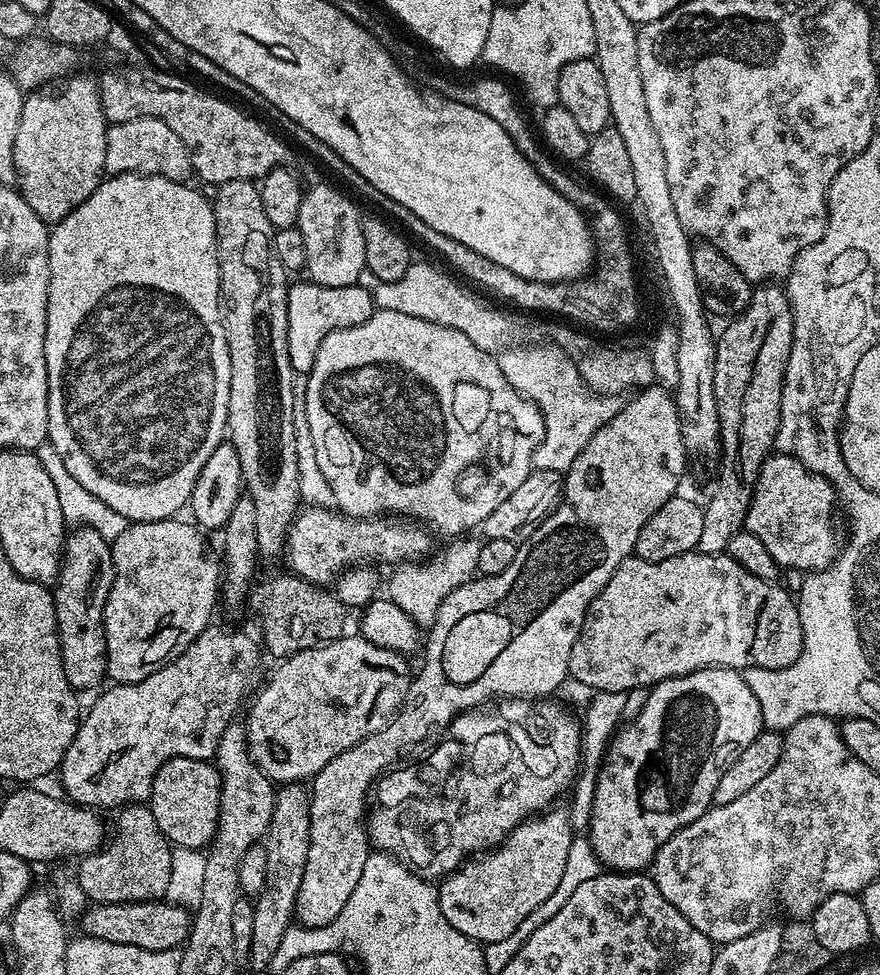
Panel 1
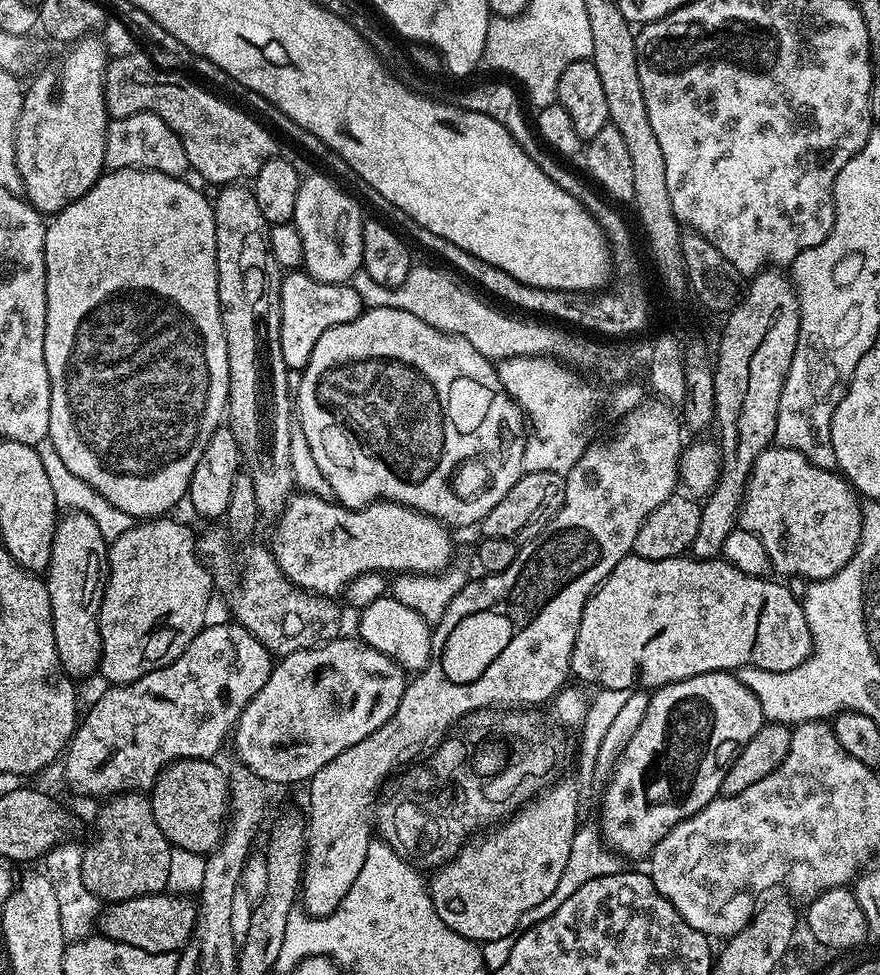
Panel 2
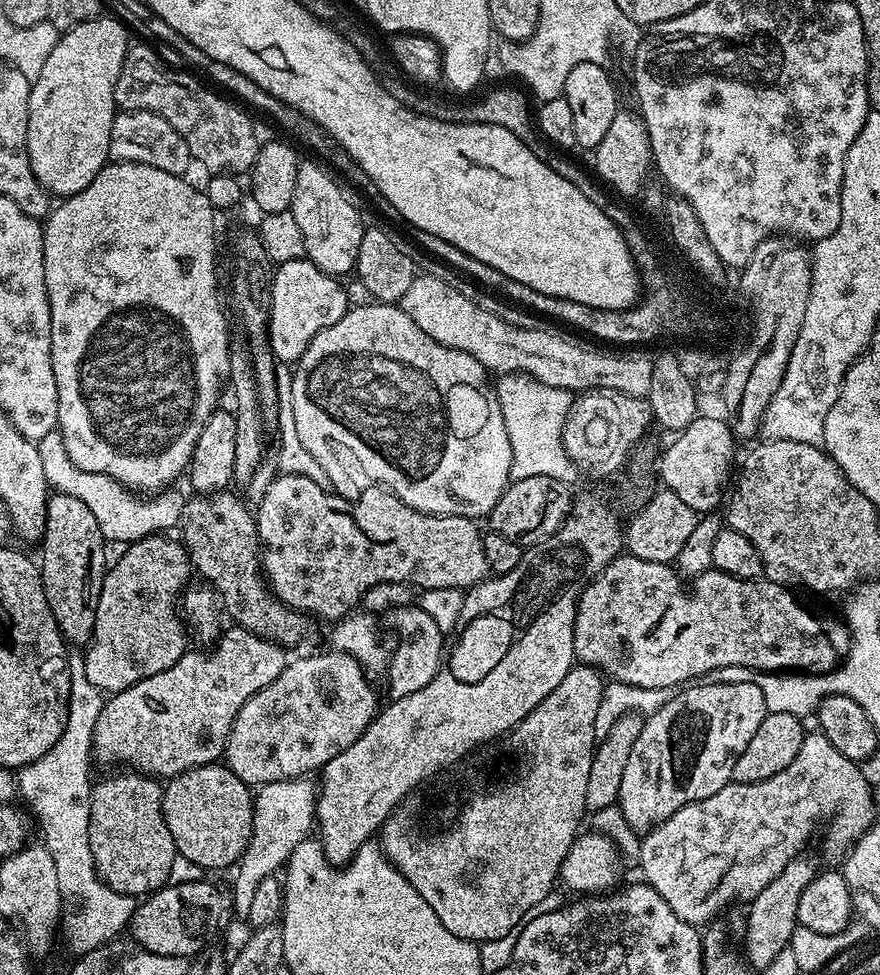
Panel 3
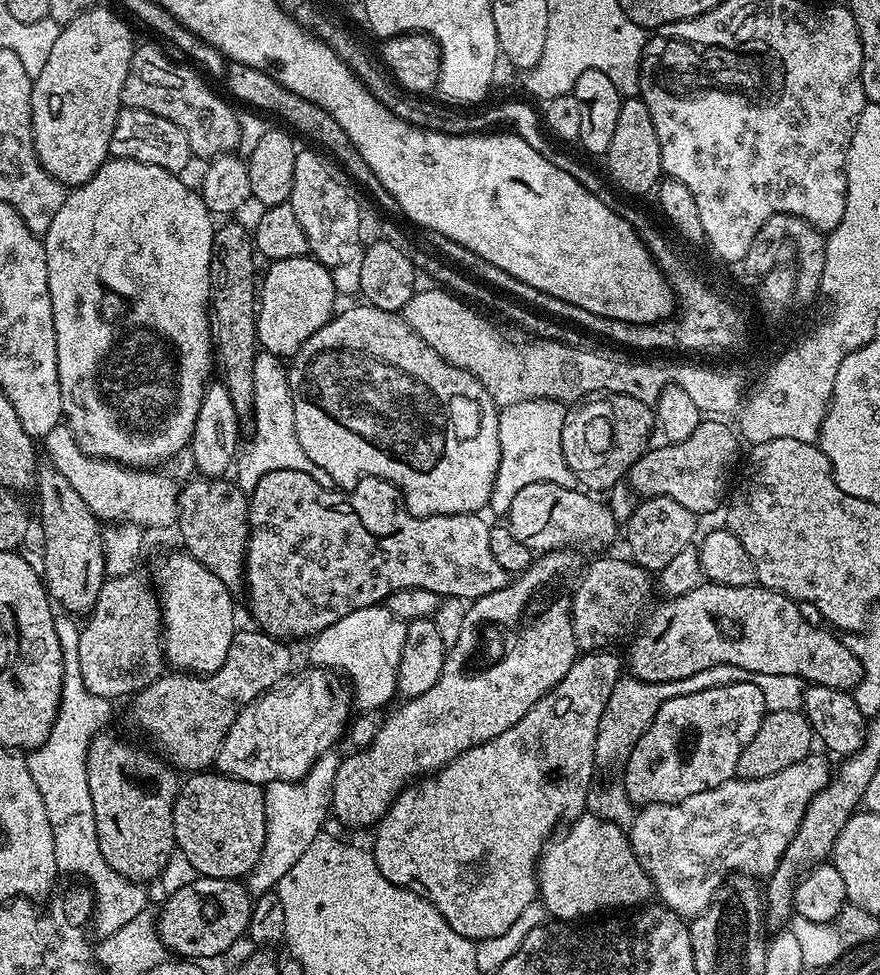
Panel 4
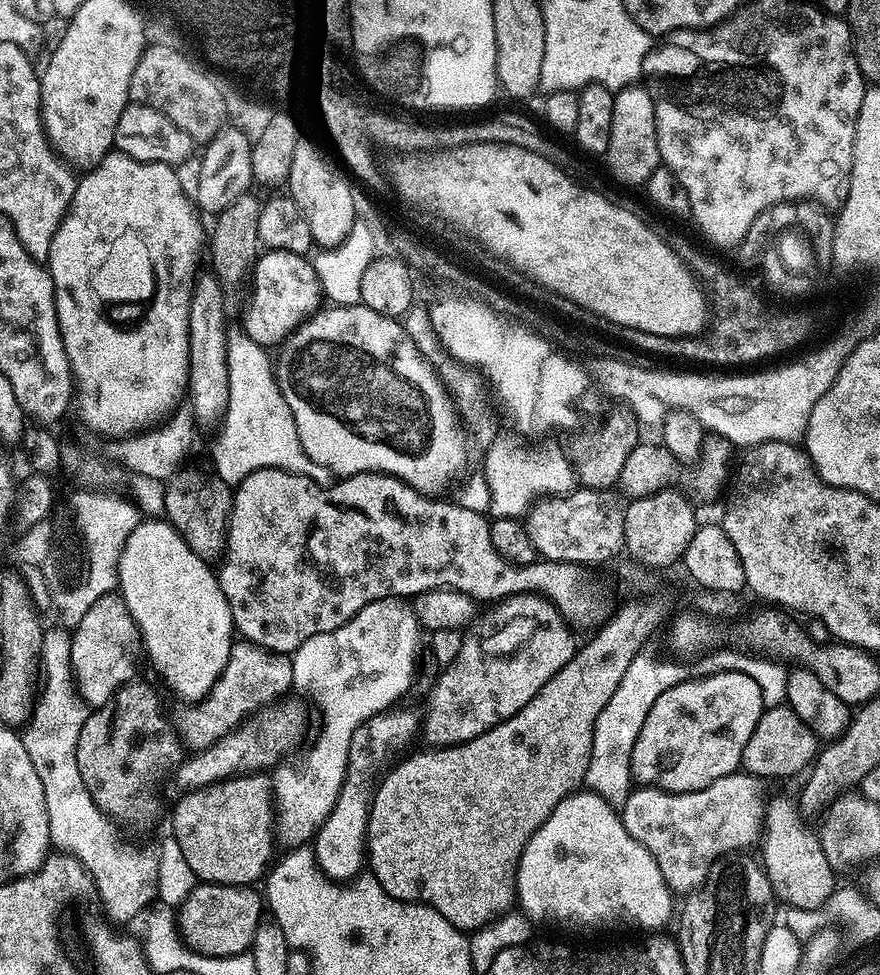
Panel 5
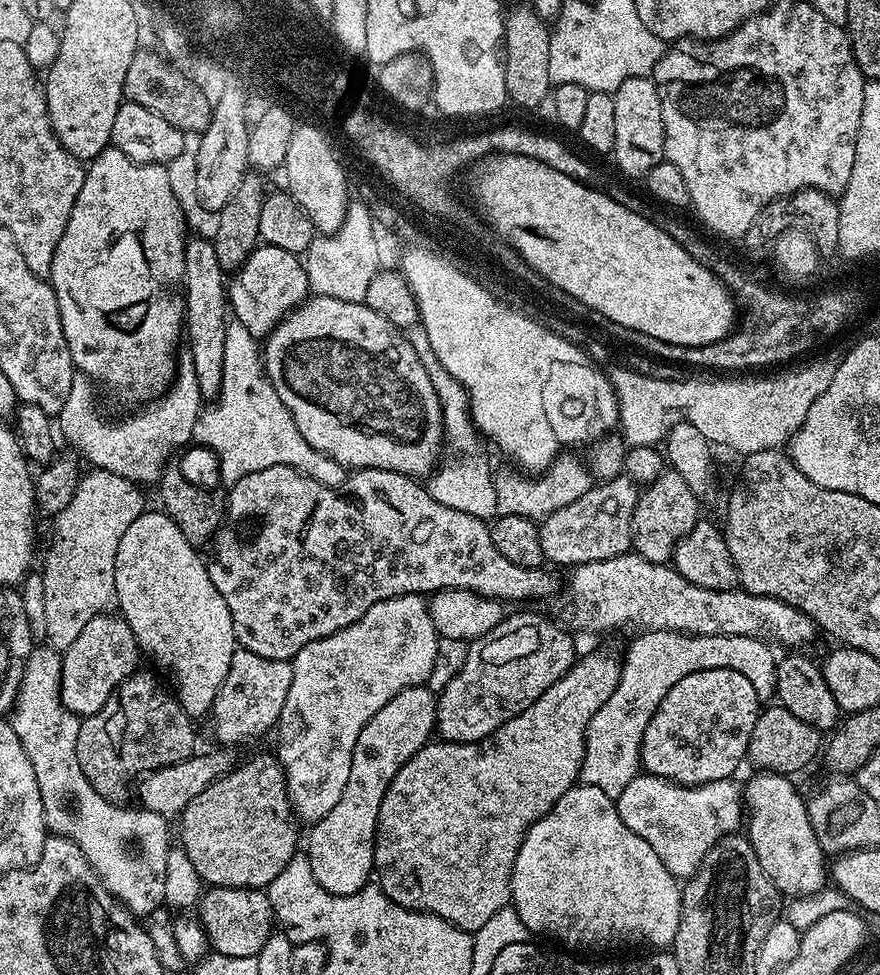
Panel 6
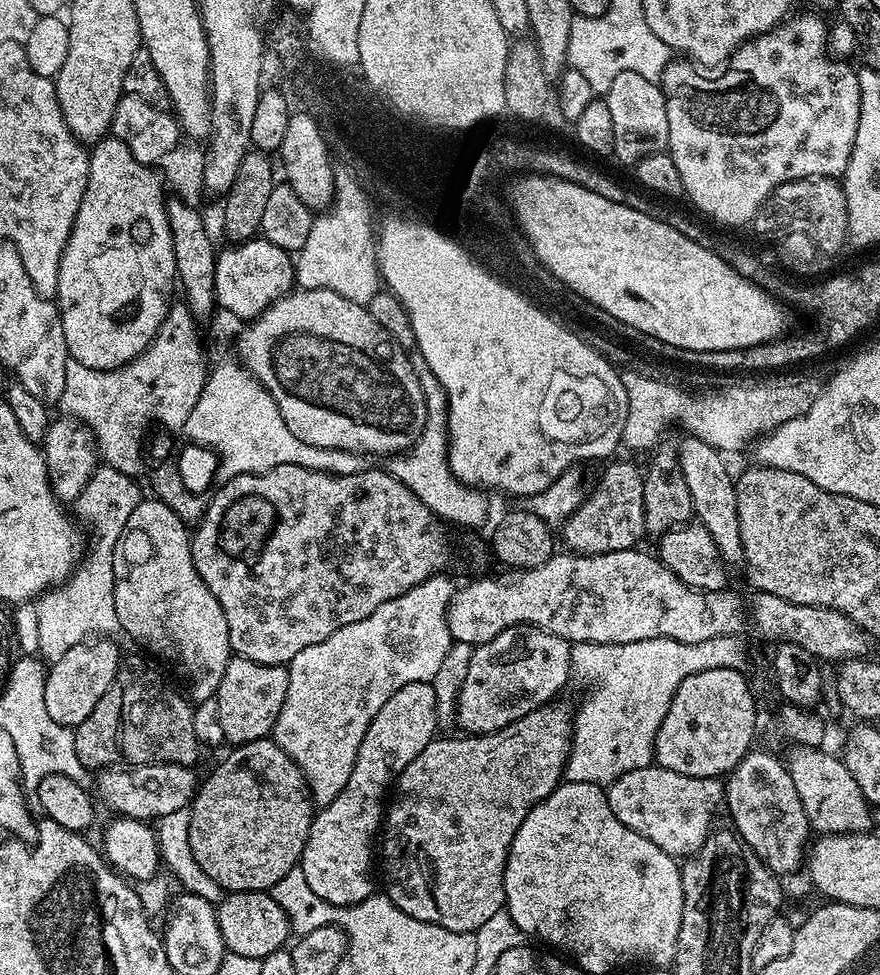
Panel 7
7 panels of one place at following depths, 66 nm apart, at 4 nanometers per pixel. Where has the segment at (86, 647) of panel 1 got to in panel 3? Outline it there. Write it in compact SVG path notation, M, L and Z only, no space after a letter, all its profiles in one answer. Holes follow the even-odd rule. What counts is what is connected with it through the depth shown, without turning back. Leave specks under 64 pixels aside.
M52 492L46 506L46 526L42 541L44 553L38 556L40 577L44 583L46 602L54 614L54 622L69 645L87 645L92 638L98 598L106 571L104 564L104 529L94 510L88 509L82 498Z

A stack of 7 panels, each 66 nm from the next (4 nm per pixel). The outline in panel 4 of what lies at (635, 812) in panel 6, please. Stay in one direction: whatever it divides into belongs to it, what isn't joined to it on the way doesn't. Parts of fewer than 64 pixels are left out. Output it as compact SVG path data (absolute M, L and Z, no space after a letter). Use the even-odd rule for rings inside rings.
M813 754L802 758L802 762L794 762L794 766L786 766L786 770L770 774L770 778L733 778L722 786L679 800L677 804L643 805L632 819L632 849L638 862L652 879L655 895L664 907L672 909L681 918L691 918L706 910L706 906L714 898L718 887L715 876L724 878L729 874L740 873L767 878L776 869L786 846L794 838L802 822L802 814L806 814L806 808L810 806L812 799L833 779L833 769L828 769L829 757L824 756Z

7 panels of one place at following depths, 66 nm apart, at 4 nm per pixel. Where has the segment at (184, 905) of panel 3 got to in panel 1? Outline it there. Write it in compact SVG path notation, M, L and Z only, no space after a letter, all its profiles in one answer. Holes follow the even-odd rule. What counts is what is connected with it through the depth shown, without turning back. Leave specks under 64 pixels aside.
M147 900L133 904L97 904L84 909L79 917L80 932L106 942L126 943L143 950L160 951L179 949L187 941L192 927L192 916L187 907L177 904Z

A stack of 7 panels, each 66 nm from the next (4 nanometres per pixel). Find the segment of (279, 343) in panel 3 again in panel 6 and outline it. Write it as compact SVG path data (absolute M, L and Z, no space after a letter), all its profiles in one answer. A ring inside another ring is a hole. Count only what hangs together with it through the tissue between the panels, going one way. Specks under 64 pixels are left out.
M261 243L231 277L228 303L231 315L242 322L252 336L266 338L288 313L299 308L309 296L303 259L290 250L278 250L278 246Z

